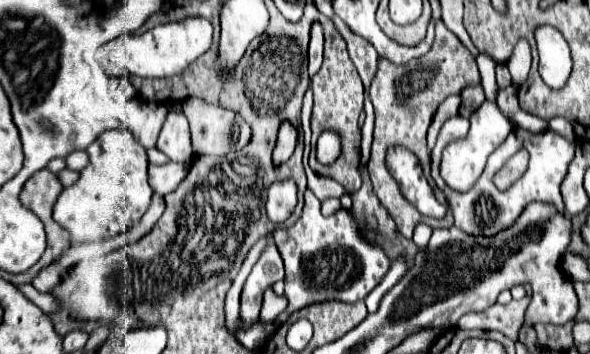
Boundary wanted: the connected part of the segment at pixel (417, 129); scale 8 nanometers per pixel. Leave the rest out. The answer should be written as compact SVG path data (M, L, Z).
M437 21L437 33L435 33L431 51L427 55L423 55L421 59L411 61L405 67L393 65L387 59L379 59L379 71L369 89L369 97L375 107L375 135L373 135L371 159L369 159L367 169L369 169L369 177L373 183L375 195L379 197L379 201L387 209L387 213L393 217L393 221L397 223L399 233L407 239L411 239L413 229L419 221L431 225L433 229L439 229L439 227L445 229L445 227L453 225L453 215L451 215L451 211L447 211L447 215L443 219L425 217L409 201L405 201L397 181L391 177L391 173L385 165L387 151L389 151L389 147L395 147L395 145L413 151L417 155L417 159L421 159L423 173L429 179L429 153L425 147L425 135L427 135L427 127L429 127L437 107L449 95L457 95L463 87L471 87L471 85L479 85L479 83L481 83L481 75L479 75L475 57L441 21Z

